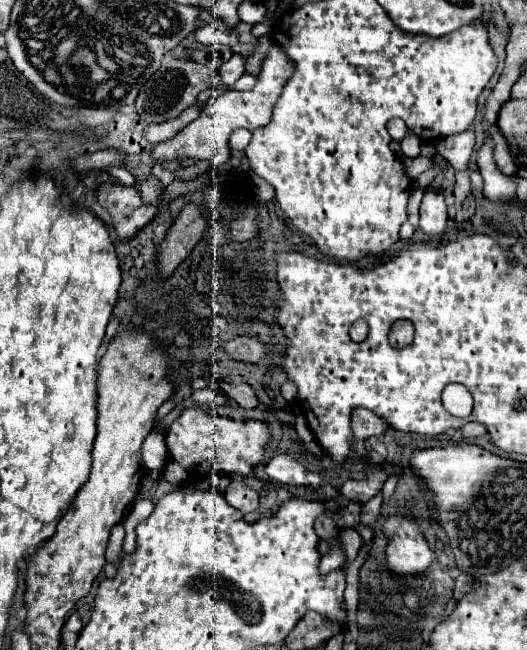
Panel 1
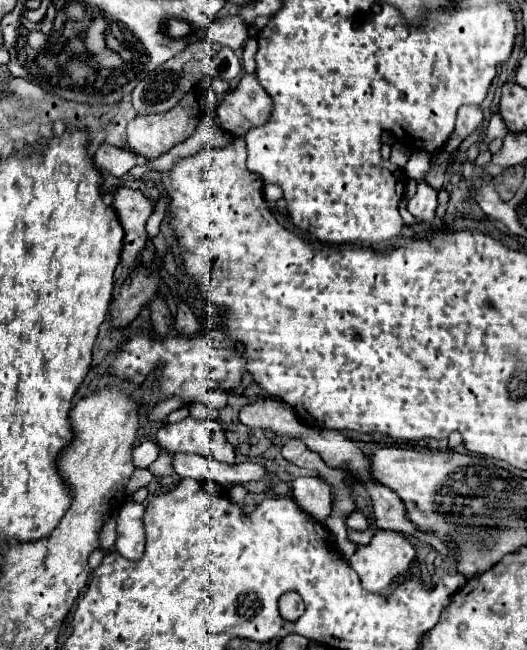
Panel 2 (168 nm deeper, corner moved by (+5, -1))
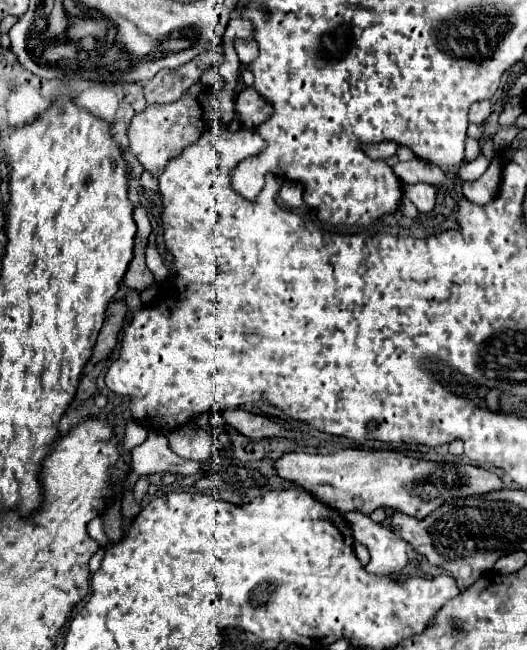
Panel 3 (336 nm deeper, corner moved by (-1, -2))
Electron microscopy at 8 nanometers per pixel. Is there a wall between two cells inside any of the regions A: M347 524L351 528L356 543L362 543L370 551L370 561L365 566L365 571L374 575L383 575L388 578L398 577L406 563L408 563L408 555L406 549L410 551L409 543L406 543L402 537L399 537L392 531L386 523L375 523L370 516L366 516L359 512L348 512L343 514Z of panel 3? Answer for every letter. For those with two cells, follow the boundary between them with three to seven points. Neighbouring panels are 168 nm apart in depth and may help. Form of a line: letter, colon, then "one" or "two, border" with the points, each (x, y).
A: one

